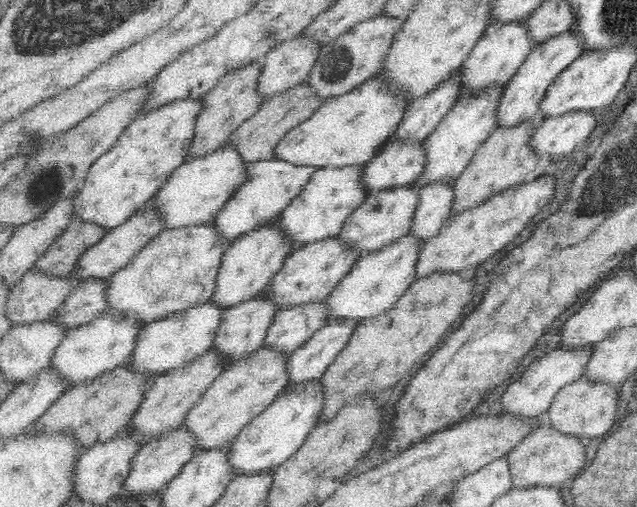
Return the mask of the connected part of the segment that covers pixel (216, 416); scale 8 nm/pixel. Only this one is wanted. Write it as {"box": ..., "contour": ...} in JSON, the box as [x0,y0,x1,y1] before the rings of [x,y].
{"box":[183,347,288,454],"contour":[[[261,347],[246,359],[226,368],[204,390],[200,401],[192,405],[184,416],[183,426],[191,434],[194,454],[230,445],[234,437],[255,416],[264,410],[287,383],[285,360],[288,354],[278,354]]]}

